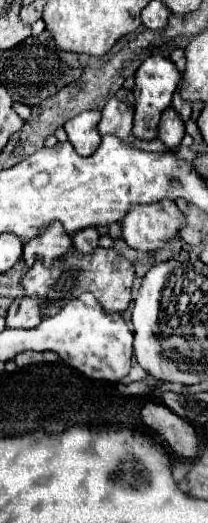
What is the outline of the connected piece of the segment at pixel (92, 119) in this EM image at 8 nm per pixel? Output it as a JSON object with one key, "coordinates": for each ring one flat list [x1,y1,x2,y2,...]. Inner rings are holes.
{"coordinates":[[82,111,80,115,72,117,64,129,68,133,68,141,74,145,76,153,82,157,90,157,96,147,100,145,102,137,96,129,100,121,100,111]]}

